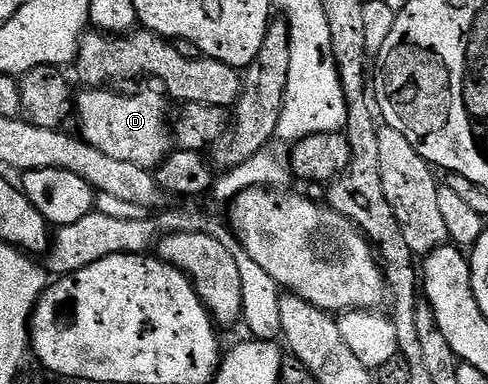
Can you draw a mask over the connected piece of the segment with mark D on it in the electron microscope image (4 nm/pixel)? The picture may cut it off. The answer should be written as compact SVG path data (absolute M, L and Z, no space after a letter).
M104 87L102 89L88 89L82 90L83 94L76 96L73 101L73 113L77 118L79 116L79 129L78 132L81 134L83 140L87 141L88 144L92 145L97 151L103 151L105 155L109 155L112 159L121 159L124 163L137 163L142 169L154 170L160 165L167 154L172 152L173 149L173 129L169 124L169 113L167 117L167 104L169 104L168 98L164 96L162 92L159 93L135 93L132 97L122 97L121 94L115 93L119 91L112 91L110 88Z

